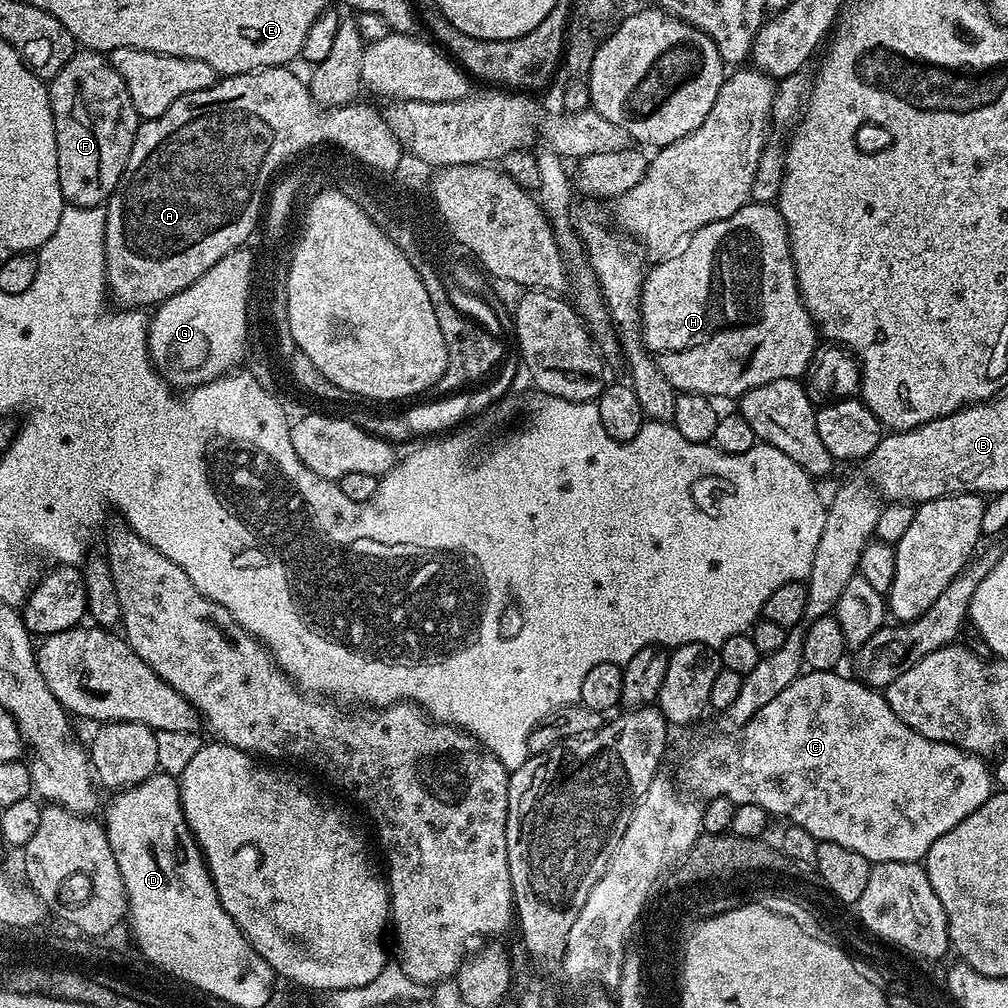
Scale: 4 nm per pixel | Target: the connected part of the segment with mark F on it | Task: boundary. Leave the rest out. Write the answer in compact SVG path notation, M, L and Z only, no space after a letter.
M78 50L48 84L48 101L54 118L58 150L58 182L65 205L99 208L107 205L118 186L142 123L134 110L122 74L112 68L103 52Z

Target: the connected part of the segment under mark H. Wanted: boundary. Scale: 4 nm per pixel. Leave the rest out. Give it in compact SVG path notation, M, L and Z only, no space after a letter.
M746 203L730 218L702 226L682 254L653 263L640 295L640 337L677 393L739 398L778 378L803 377L818 349L818 329L800 297L788 227L779 207L775 203Z

